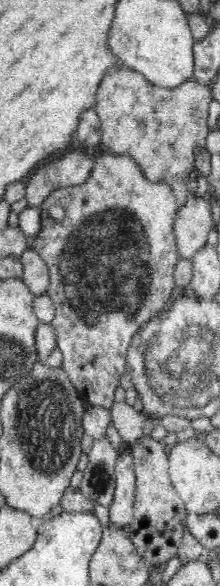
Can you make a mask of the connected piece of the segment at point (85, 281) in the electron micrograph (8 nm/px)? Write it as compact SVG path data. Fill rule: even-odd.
M128 154L100 155L96 159L88 183L80 186L62 187L54 190L41 205L43 228L31 246L49 267L48 295L54 302L54 321L57 347L62 352L62 370L82 402L90 406L100 406L111 411L114 391L120 385L120 378L126 374L126 349L110 349L110 331L104 331L104 347L90 347L88 331L98 324L102 313L124 313L128 321L134 323L134 330L150 315L156 315L166 307L176 292L175 265L179 251L175 244L173 225L178 213L177 199L169 185L151 183L141 171L138 163ZM104 349L110 351L106 359Z

